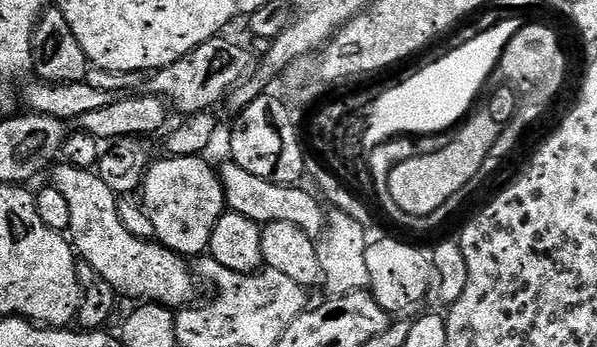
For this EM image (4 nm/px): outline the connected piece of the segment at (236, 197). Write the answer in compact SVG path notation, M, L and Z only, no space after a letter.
M234 163L226 164L220 164L217 172L230 212L245 215L245 219L255 221L261 227L269 223L293 223L293 227L301 227L301 231L305 231L311 237L322 238L327 227L328 210L314 192L306 193L299 185L274 185L257 175L249 175L245 167Z

